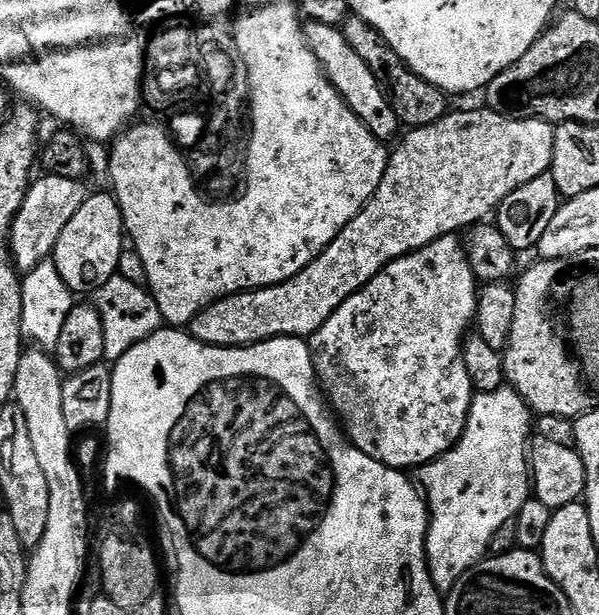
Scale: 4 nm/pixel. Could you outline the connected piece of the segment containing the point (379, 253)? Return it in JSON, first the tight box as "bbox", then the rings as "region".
{"bbox":[191,109,556,347],"region":[[[487,109],[455,111],[443,115],[434,125],[409,130],[408,136],[405,134],[395,144],[396,151],[394,147],[389,154],[386,173],[368,204],[314,262],[302,269],[302,273],[273,287],[239,291],[237,295],[228,295],[209,303],[191,321],[192,338],[211,347],[248,347],[251,343],[264,343],[267,339],[311,337],[318,328],[326,325],[342,301],[358,293],[358,289],[365,287],[383,267],[438,241],[438,237],[455,235],[487,220],[500,203],[514,193],[514,189],[526,185],[526,181],[534,181],[534,177],[551,172],[556,136],[553,124],[545,119],[508,119]]]}

